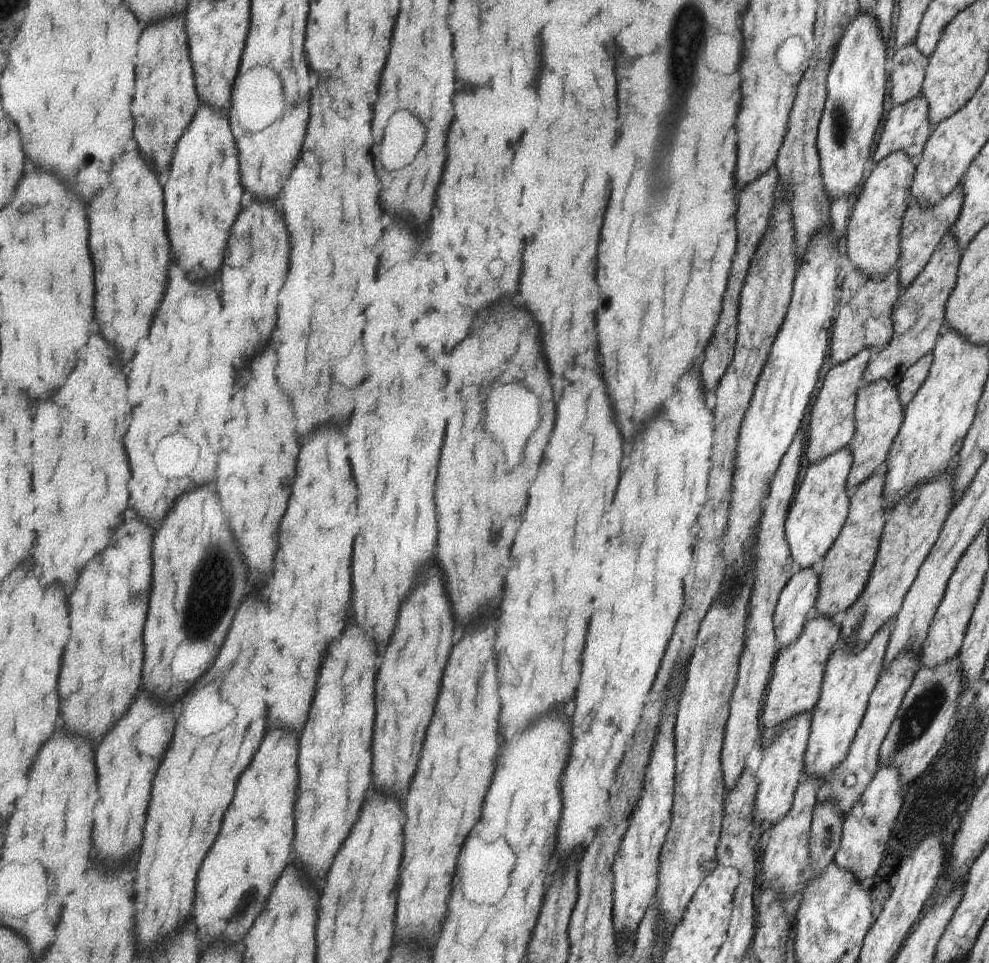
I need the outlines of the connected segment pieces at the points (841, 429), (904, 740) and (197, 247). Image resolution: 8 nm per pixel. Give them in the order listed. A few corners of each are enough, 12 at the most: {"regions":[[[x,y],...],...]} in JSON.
{"regions":[[[863,348],[825,374],[807,423],[815,464],[847,447],[853,406],[871,353]],[[957,657],[914,672],[878,764],[904,789],[954,726]],[[229,116],[175,148],[167,224],[187,272],[223,264],[245,194]]]}

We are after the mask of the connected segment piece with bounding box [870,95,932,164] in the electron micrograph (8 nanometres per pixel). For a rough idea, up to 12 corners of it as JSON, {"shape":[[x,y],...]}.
{"shape":[[927,102],[892,106],[870,161],[905,152],[914,163],[930,135]]}

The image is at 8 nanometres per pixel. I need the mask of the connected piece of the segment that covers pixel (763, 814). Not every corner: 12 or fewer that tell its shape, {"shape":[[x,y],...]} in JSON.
{"shape":[[810,712],[779,724],[754,775],[753,826],[789,812]]}

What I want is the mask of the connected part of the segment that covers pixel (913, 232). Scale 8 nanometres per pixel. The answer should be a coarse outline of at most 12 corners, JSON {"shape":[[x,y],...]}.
{"shape":[[959,182],[933,206],[909,203],[893,265],[900,290],[953,229]]}

